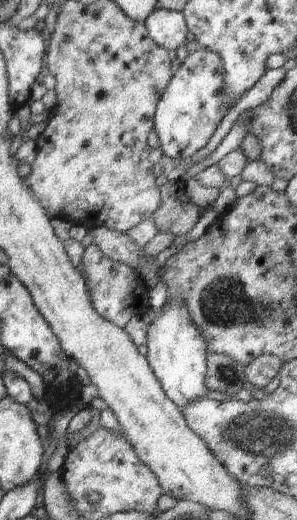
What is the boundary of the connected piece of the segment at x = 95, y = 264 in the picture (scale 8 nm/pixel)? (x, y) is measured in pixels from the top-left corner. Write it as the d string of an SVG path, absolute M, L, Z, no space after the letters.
M94 245L84 248L80 266L86 274L85 285L96 312L106 320L118 325L121 329L133 316L142 316L148 309L148 294L150 289L144 285L138 271L120 261L113 261L104 256Z

